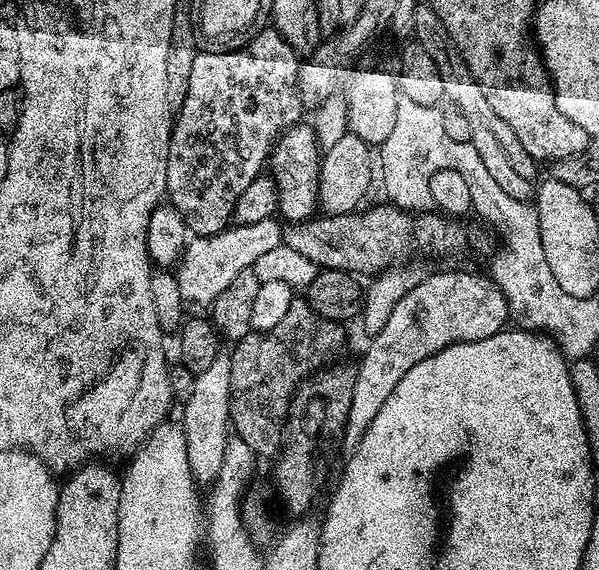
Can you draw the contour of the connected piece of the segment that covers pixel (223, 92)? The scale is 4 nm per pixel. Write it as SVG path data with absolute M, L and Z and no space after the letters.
M264 28L247 46L242 46L239 50L226 50L225 52L199 52L193 60L193 68L190 69L189 90L185 96L183 107L174 115L171 127L171 139L169 140L169 156L167 157L167 193L166 197L171 198L170 205L183 217L183 222L192 235L201 238L212 238L215 234L222 234L224 230L232 225L235 217L235 205L237 200L241 200L241 194L249 184L253 184L255 179L264 173L274 150L276 142L279 141L280 134L285 130L290 130L292 126L300 121L299 118L305 113L303 101L299 98L297 88L297 72L301 58L285 44L285 40L274 28Z

